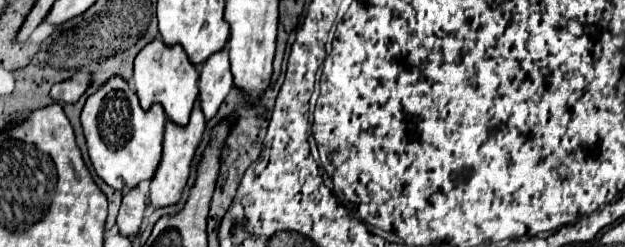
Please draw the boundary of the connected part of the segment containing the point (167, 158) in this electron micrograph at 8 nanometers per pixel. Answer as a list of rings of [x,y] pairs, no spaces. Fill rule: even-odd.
[[[199,98],[195,100],[195,106],[191,110],[191,118],[187,126],[177,126],[175,122],[165,124],[165,136],[163,136],[163,156],[157,168],[157,174],[151,180],[151,192],[149,192],[149,200],[153,208],[161,208],[161,206],[169,206],[175,204],[181,198],[181,190],[189,178],[189,166],[195,154],[197,144],[201,142],[203,130],[205,130],[205,116],[201,114],[201,106],[197,106]]]

